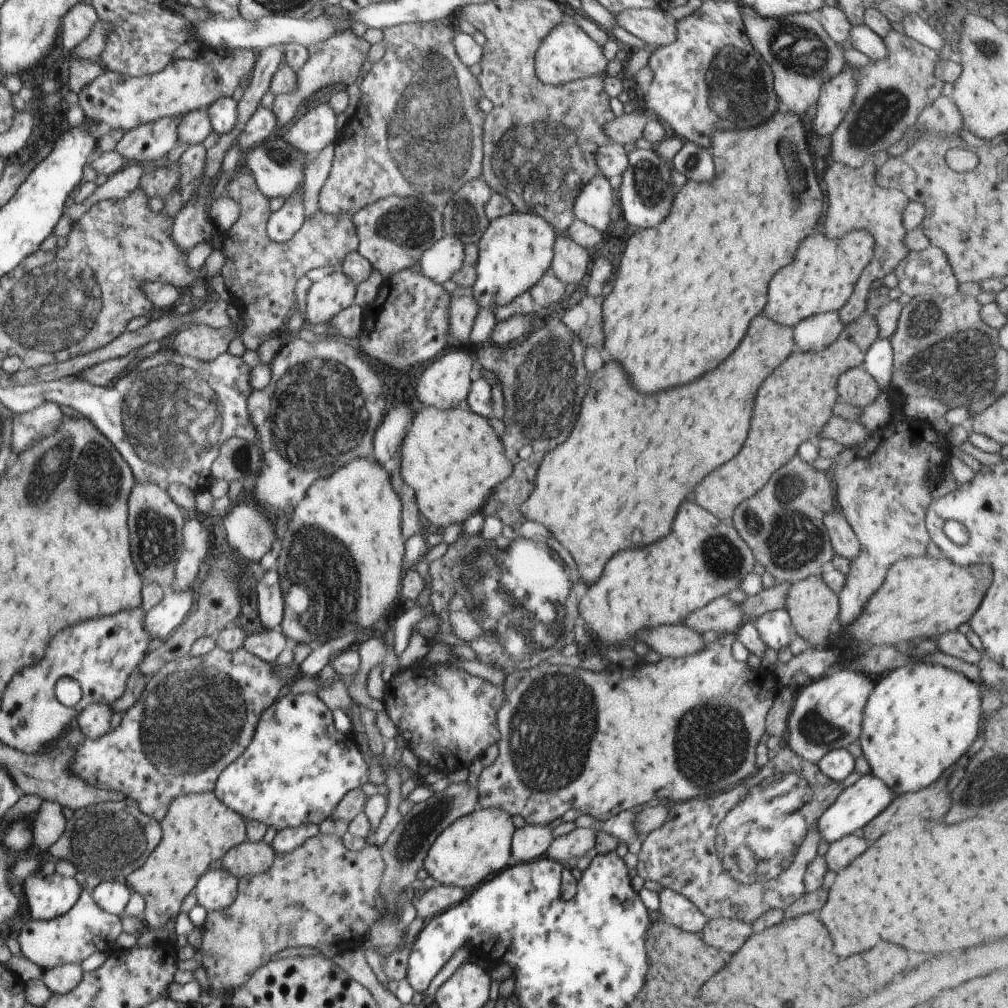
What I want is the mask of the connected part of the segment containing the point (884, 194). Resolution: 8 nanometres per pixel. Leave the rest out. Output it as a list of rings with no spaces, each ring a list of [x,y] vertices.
[[[872,158],[868,159],[860,168],[846,167],[842,163],[832,161],[826,174],[828,186],[828,208],[826,208],[826,222],[824,228],[828,236],[842,236],[846,232],[866,230],[874,238],[874,253],[872,260],[858,278],[850,299],[838,310],[838,318],[843,326],[854,324],[863,313],[866,313],[867,294],[870,289],[880,286],[880,281],[890,273],[895,273],[898,264],[909,254],[910,250],[904,244],[907,236],[904,228],[903,213],[909,197],[904,192],[894,188],[881,188],[875,182],[875,165]]]

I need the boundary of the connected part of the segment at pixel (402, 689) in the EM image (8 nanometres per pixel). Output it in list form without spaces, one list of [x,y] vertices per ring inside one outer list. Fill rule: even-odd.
[[[418,662],[410,668],[397,671],[389,682],[385,683],[382,694],[384,710],[404,737],[407,748],[432,771],[446,774],[469,768],[476,760],[481,759],[486,750],[500,740],[497,726],[497,713],[504,704],[504,686],[496,686],[484,678],[472,676],[449,663],[427,665]]]

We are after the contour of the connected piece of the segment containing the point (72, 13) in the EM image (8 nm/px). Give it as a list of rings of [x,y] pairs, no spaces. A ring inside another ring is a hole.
[[[86,2],[76,4],[62,18],[60,38],[66,50],[75,50],[86,36],[92,32],[92,28],[98,24],[98,16],[92,5]]]

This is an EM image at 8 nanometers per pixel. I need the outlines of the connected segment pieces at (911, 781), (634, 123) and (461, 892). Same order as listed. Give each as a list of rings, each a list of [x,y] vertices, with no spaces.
[[[926,659],[909,662],[880,675],[870,698],[866,700],[862,712],[862,733],[858,738],[862,754],[870,765],[870,772],[890,787],[894,797],[918,792],[936,782],[944,770],[948,770],[968,752],[978,736],[984,691],[962,673],[940,664],[927,663]]]
[[[639,105],[634,112],[622,114],[615,117],[612,122],[606,122],[604,133],[609,141],[624,147],[626,144],[635,144],[637,140],[643,138],[648,121],[644,109]]]
[[[437,884],[431,890],[416,893],[411,903],[416,908],[417,916],[426,922],[440,912],[445,912],[448,908],[462,903],[468,898],[470,892],[472,890],[458,888],[458,886]]]

